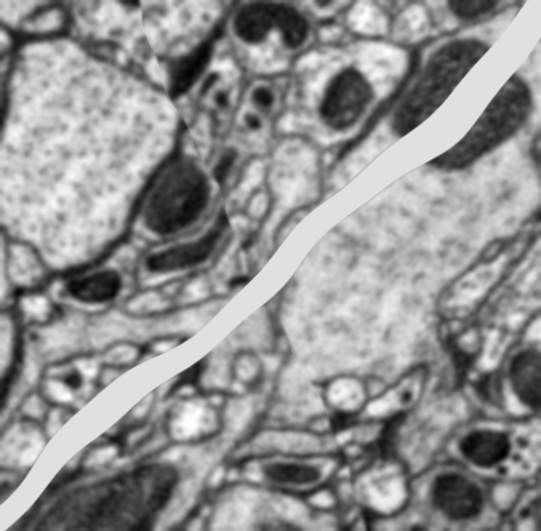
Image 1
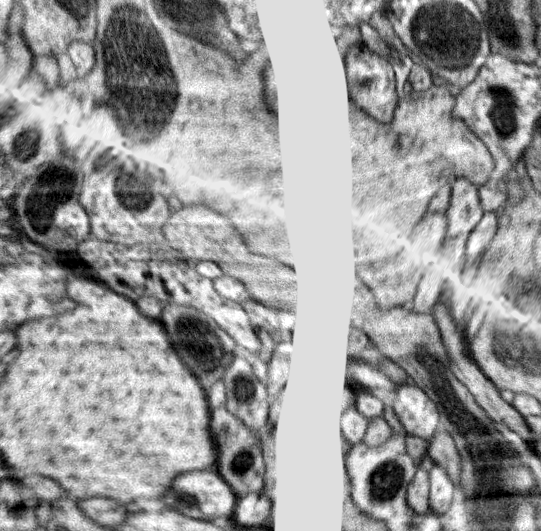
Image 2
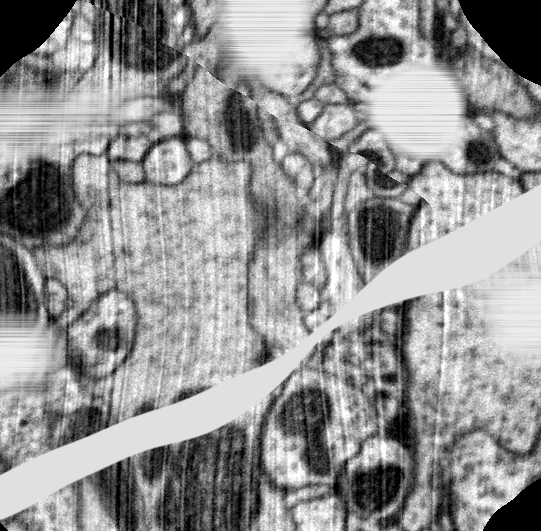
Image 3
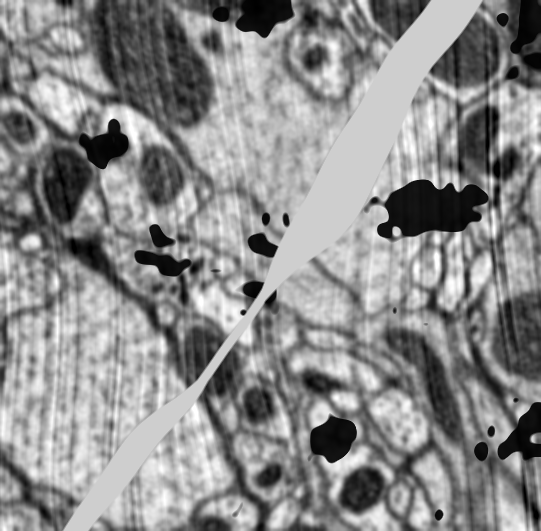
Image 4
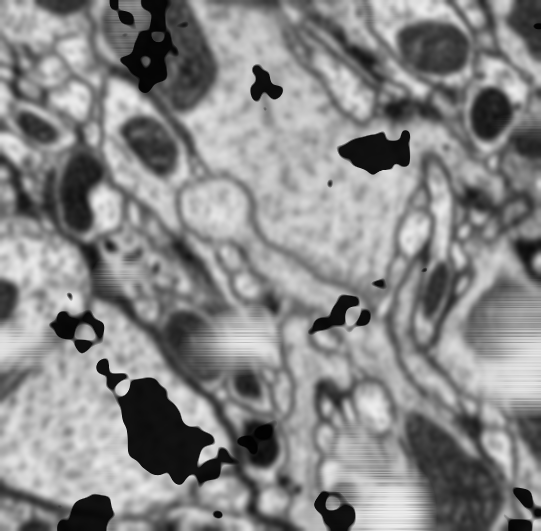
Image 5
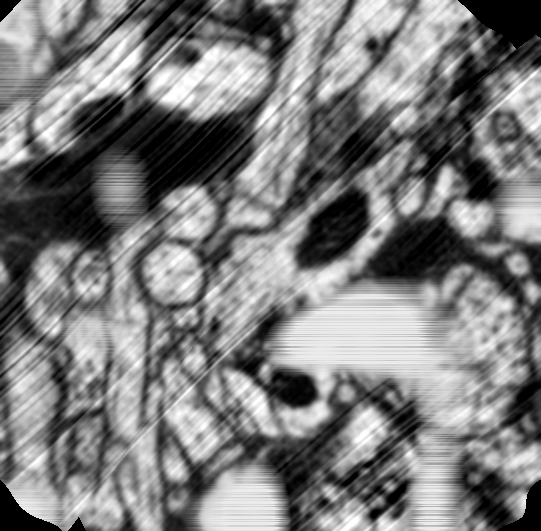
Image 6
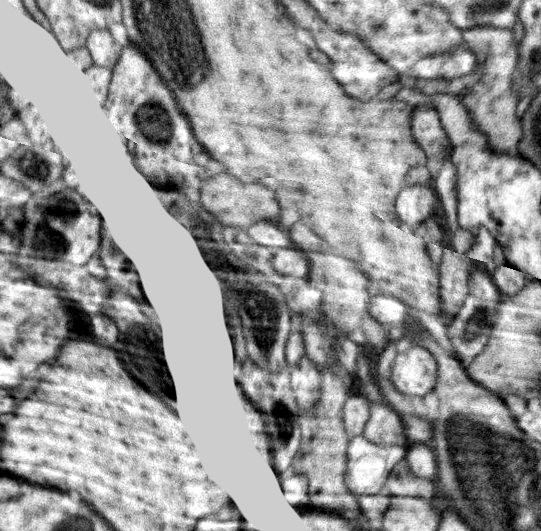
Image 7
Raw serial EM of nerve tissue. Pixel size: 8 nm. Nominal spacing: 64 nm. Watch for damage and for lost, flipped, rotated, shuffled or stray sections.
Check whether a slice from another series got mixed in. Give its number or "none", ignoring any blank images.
6

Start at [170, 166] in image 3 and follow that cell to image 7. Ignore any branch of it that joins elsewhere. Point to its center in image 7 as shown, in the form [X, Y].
[415, 202]

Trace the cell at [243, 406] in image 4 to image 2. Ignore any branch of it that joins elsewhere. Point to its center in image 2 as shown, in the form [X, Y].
[245, 396]

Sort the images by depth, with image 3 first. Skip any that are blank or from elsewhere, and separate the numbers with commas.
3, 4, 2, 5, 1, 7

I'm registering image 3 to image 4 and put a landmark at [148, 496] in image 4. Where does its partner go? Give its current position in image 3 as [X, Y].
[489, 203]

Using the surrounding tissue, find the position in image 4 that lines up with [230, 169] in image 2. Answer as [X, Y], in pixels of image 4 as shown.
[277, 138]

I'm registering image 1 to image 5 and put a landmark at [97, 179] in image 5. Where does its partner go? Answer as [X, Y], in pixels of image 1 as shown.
[288, 41]

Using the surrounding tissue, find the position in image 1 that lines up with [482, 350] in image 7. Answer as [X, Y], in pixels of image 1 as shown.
[245, 479]

